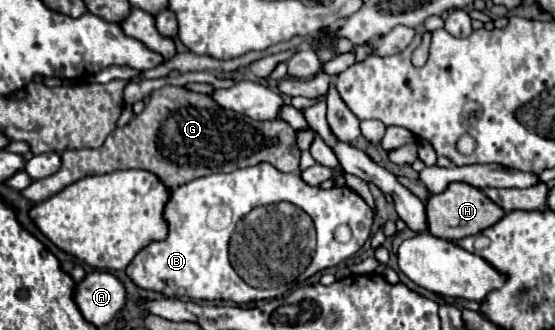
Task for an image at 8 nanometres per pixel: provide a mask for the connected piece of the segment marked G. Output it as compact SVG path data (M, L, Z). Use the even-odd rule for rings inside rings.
M163 86L151 94L145 110L127 126L115 128L101 148L65 150L61 154L61 170L49 178L35 180L23 190L23 196L37 204L85 176L127 168L149 170L169 188L177 188L201 176L233 172L261 162L269 162L281 172L297 172L299 158L297 134L285 120L257 122L221 108L207 94L197 94L179 86Z

